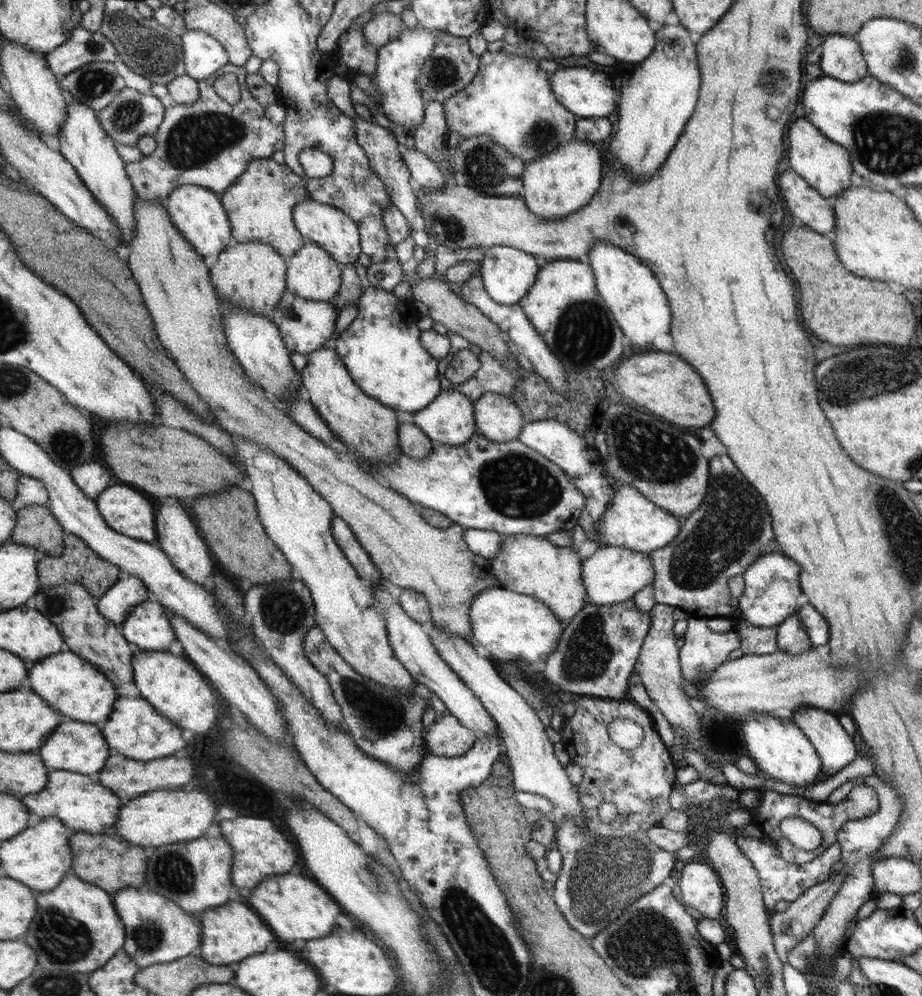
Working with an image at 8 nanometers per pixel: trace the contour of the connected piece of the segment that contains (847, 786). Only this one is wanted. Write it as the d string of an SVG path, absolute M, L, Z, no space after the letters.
M878 775L856 778L842 784L830 794L827 802L835 805L844 801L849 796L850 791L860 784L870 786L877 793L880 800L880 808L872 816L866 816L866 818L860 818L860 820L850 821L846 825L842 825L840 831L835 833L835 841L842 845L842 860L844 867L849 868L849 877L842 884L841 891L837 893L833 902L829 905L823 919L818 921L817 926L812 930L817 942L817 949L815 954L813 954L813 958L811 958L811 964L809 964L811 969L809 976L811 979L816 976L828 975L832 972L835 956L840 951L838 939L844 934L848 921L856 917L858 909L864 902L875 898L876 888L871 875L871 868L874 864L872 856L883 843L883 840L888 838L889 834L892 834L898 824L898 820L900 820L900 814L904 810L903 802L900 795L896 793L896 789L892 785L886 785L882 779L878 779Z

